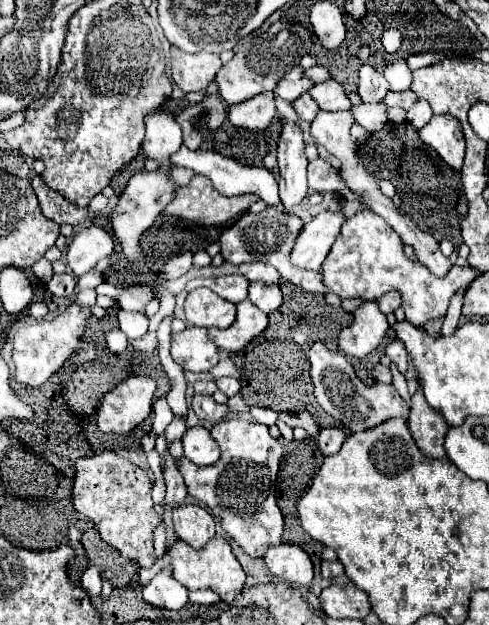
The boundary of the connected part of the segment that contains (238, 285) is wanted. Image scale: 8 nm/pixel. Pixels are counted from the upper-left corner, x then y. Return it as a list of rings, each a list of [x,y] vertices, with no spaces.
[[[222,275],[222,277],[208,277],[208,279],[192,279],[186,285],[186,291],[194,291],[198,287],[208,287],[222,299],[230,303],[240,303],[248,297],[250,281],[244,275]]]

